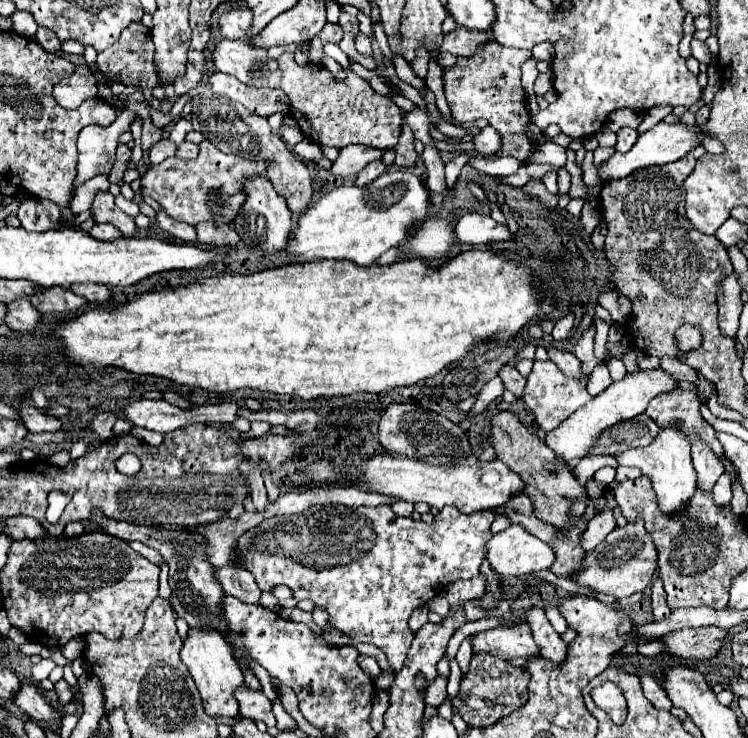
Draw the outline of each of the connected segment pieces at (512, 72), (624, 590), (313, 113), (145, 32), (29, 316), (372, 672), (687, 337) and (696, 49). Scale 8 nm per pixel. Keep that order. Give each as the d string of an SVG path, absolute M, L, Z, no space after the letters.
M492 40L480 44L472 56L458 56L456 64L444 70L444 92L452 116L456 120L486 118L502 136L502 150L496 156L514 156L524 160L532 152L532 144L524 134L530 114L526 106L526 94L520 86L520 66L530 56L530 50L506 48Z
M628 522L622 528L614 528L604 542L600 542L592 552L586 554L584 568L576 570L572 574L572 580L578 586L590 586L594 592L610 594L616 600L620 600L634 592L642 592L652 582L654 572L656 572L656 548L652 546L648 532L644 530L644 524Z
M292 52L280 54L278 66L282 72L282 90L290 98L290 116L308 140L334 148L364 144L388 150L396 146L402 126L400 108L390 98L374 92L364 78L350 74L344 82L334 82L330 70L322 64L308 62L306 66L300 66L294 62Z
M132 22L108 50L98 54L96 64L110 80L118 80L124 84L136 84L140 88L146 88L146 86L160 84L160 80L156 78L156 68L152 64L152 54L154 54L154 46L152 46L150 30L142 22Z
M22 298L18 302L12 302L8 306L8 316L6 316L6 324L12 330L18 330L22 334L36 334L38 332L38 322L40 322L40 314L38 310L30 304L30 300Z
M359 655L358 663L362 670L364 670L364 672L366 672L366 674L368 674L372 680L376 679L381 673L381 669L373 657Z
M682 326L676 332L676 338L678 338L680 350L688 352L688 350L694 350L700 344L700 330L696 330L694 326Z
M692 40L692 56L694 56L698 62L704 62L704 64L710 62L710 50L708 50L706 44L700 42L700 40Z

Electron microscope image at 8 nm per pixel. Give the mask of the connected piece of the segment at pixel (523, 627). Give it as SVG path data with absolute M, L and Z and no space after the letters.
M518 622L514 626L502 626L494 630L486 630L474 636L474 650L484 650L496 658L512 660L526 656L540 656L540 646L532 636L532 628L528 622Z

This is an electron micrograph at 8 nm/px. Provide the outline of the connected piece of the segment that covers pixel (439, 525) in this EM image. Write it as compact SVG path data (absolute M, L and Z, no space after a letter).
M324 504L310 506L300 514L262 520L256 528L242 534L238 540L238 552L244 556L244 566L254 574L260 590L272 590L276 584L290 586L294 598L310 598L314 604L324 606L334 628L342 630L356 642L378 646L386 654L394 672L400 672L408 656L408 646L414 638L414 632L408 628L412 610L442 594L448 584L478 576L486 544L492 538L492 522L494 514L490 510L484 514L462 514L456 508L444 508L432 524L424 524L412 518L396 516L386 504L374 508Z

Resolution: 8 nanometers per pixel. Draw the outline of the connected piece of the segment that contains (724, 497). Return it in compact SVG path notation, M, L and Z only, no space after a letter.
M722 474L718 478L718 482L714 484L714 490L712 490L712 496L714 496L714 502L716 506L720 508L726 508L732 500L732 482L728 478L728 474Z

